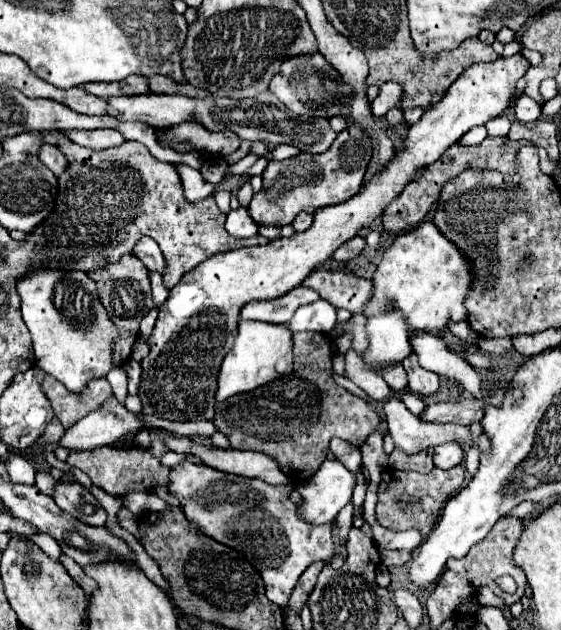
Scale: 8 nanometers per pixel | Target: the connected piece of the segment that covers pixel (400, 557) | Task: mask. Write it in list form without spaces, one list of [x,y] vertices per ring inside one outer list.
[[[387,550],[387,552],[381,552],[381,564],[383,566],[403,566],[411,560],[411,552],[393,552],[393,550]]]

